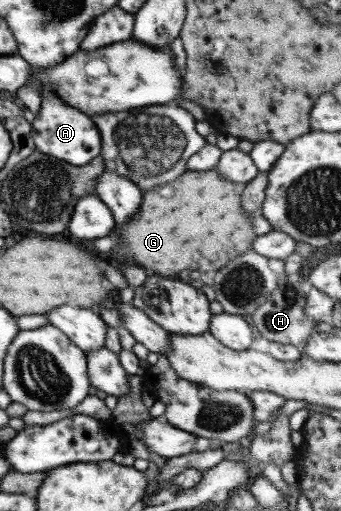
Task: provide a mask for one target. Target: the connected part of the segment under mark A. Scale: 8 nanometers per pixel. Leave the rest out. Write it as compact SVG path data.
M42 90L40 97L42 99L40 110L31 123L30 137L35 149L39 153L57 158L72 166L88 164L99 154L101 147L101 137L92 119L88 115L63 104L58 98L54 97L54 94L47 91Z

